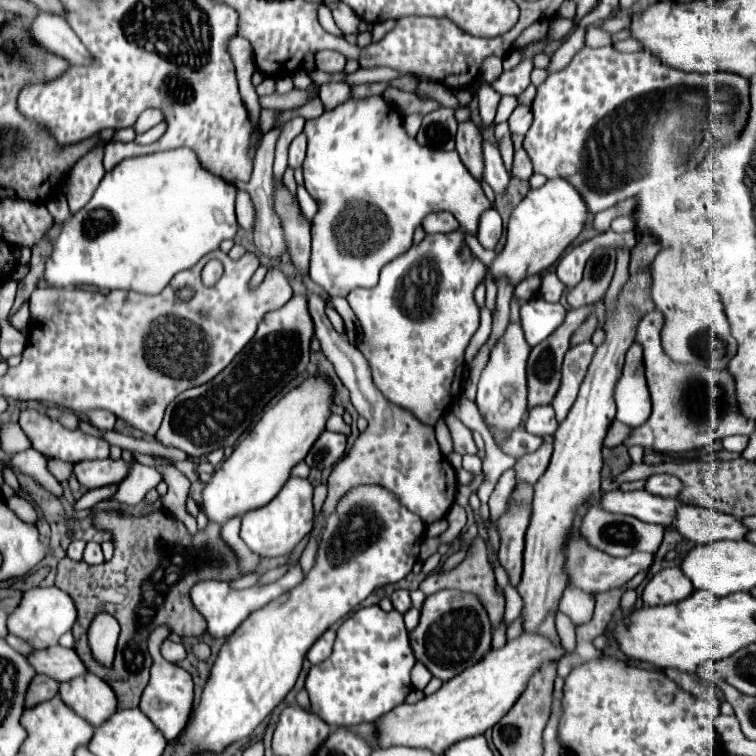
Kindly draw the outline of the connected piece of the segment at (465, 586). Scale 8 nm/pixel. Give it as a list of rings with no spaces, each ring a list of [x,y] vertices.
[[[478,535],[472,539],[468,551],[466,551],[466,557],[462,563],[458,563],[454,569],[450,571],[434,571],[430,573],[422,583],[420,583],[420,589],[426,593],[426,595],[432,595],[440,589],[460,589],[460,591],[472,591],[474,595],[480,597],[480,601],[484,603],[488,615],[490,615],[490,621],[492,621],[492,627],[496,627],[504,615],[504,597],[500,597],[494,589],[496,581],[494,581],[494,571],[488,563],[488,557],[486,557],[486,541]]]

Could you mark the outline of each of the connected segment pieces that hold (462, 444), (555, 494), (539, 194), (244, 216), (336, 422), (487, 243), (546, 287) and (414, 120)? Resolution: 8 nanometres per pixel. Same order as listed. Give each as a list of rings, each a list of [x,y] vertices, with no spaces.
[[[446,411],[444,415],[444,421],[450,429],[450,435],[452,435],[452,441],[454,441],[454,451],[460,453],[460,455],[474,455],[478,449],[474,445],[474,439],[472,439],[472,431],[452,413],[452,411]]]
[[[648,269],[640,275],[630,277],[624,285],[618,301],[616,313],[606,319],[606,341],[596,349],[592,365],[586,373],[586,379],[580,385],[578,399],[570,409],[568,417],[558,425],[554,433],[554,453],[546,473],[534,485],[532,499],[532,515],[526,531],[526,547],[524,547],[524,573],[520,581],[518,593],[524,599],[524,631],[542,633],[552,641],[558,639],[554,629],[554,615],[558,611],[558,601],[562,591],[568,585],[566,575],[566,545],[570,533],[574,529],[576,509],[586,505],[586,501],[600,491],[600,469],[602,469],[602,443],[616,415],[614,389],[622,375],[624,355],[634,341],[636,323],[652,309],[648,301],[648,285],[650,273]]]
[[[552,179],[538,189],[530,189],[510,215],[508,239],[492,263],[492,275],[506,275],[514,285],[518,285],[524,277],[546,271],[580,235],[588,215],[590,211],[584,203],[584,197],[566,179]]]
[[[240,191],[236,197],[236,217],[238,217],[238,225],[246,231],[252,231],[252,223],[254,223],[254,209],[252,209],[252,201],[250,195],[246,191]]]
[[[330,415],[328,421],[326,421],[326,429],[328,431],[338,431],[338,433],[344,433],[344,435],[350,433],[350,427],[344,423],[344,419],[340,415]]]
[[[484,211],[478,223],[478,241],[484,249],[496,249],[502,237],[502,219],[498,211]]]
[[[552,271],[544,273],[542,287],[540,287],[538,295],[546,301],[558,301],[562,297],[562,293],[564,293],[564,283],[558,279],[558,275],[552,273]]]
[[[418,113],[406,115],[406,117],[404,117],[404,129],[406,129],[406,133],[408,133],[410,137],[416,137],[416,133],[418,133],[418,129],[420,129],[420,123],[422,123],[422,115],[418,115]]]

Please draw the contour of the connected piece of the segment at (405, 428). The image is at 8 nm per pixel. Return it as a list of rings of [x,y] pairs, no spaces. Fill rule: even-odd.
[[[310,293],[308,307],[310,307],[312,321],[314,321],[314,331],[322,345],[324,355],[334,365],[340,381],[348,387],[352,405],[356,407],[358,415],[366,417],[368,421],[368,429],[360,433],[354,447],[344,455],[344,459],[340,459],[334,465],[328,477],[328,497],[322,505],[324,517],[336,511],[336,503],[340,503],[340,499],[350,489],[358,485],[380,485],[392,491],[396,499],[404,507],[408,507],[408,511],[412,511],[414,515],[420,515],[424,525],[444,519],[456,499],[458,481],[456,481],[454,467],[438,449],[434,427],[420,423],[410,411],[396,407],[394,403],[388,403],[388,399],[384,399],[380,391],[376,391],[372,377],[370,377],[370,367],[364,355],[356,351],[356,347],[348,343],[346,337],[334,331],[332,323],[328,321],[324,313],[326,303],[322,297]]]

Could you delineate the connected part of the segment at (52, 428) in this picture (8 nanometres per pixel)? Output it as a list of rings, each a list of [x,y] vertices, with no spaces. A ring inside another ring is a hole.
[[[36,409],[20,411],[20,427],[24,429],[28,439],[32,441],[32,447],[50,459],[60,459],[66,463],[80,463],[84,459],[104,459],[110,455],[110,445],[106,441],[96,439],[92,435],[86,435],[82,431],[66,429],[66,427],[62,427],[60,421],[50,419],[46,413],[36,411]]]

